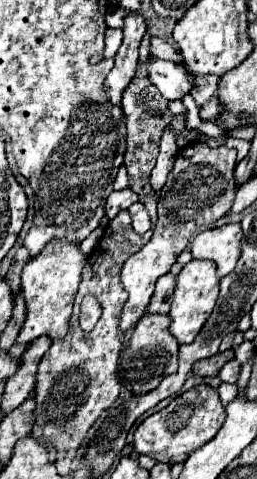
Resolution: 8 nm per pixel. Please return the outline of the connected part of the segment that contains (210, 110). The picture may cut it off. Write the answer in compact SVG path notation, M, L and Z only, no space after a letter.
M212 97L200 111L200 117L202 121L216 121L216 117L220 115L220 107L218 107L218 99Z

